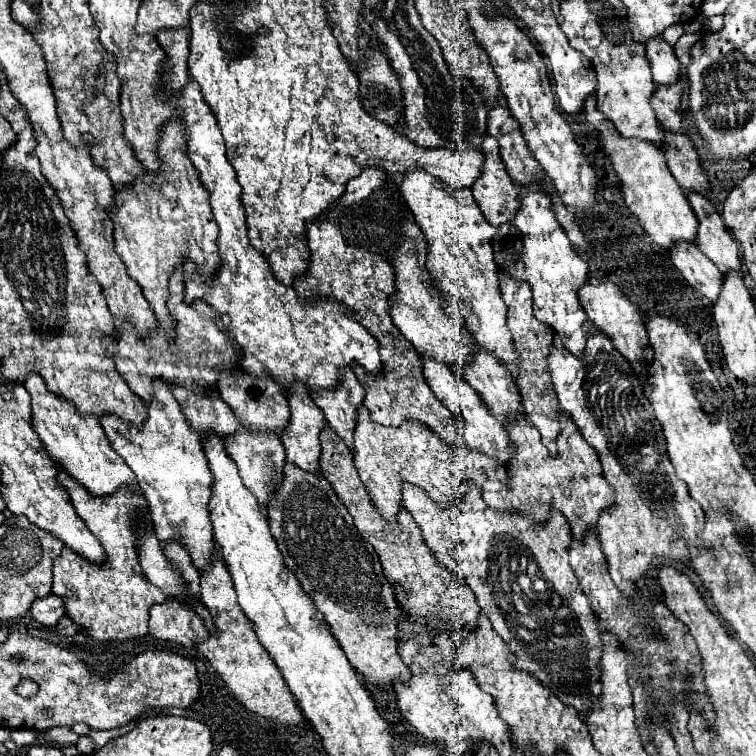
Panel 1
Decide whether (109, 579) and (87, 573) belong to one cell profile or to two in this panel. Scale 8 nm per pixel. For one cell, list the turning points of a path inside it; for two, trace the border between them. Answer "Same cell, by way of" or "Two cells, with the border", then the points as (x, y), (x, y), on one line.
Same cell, by way of (98, 577)

